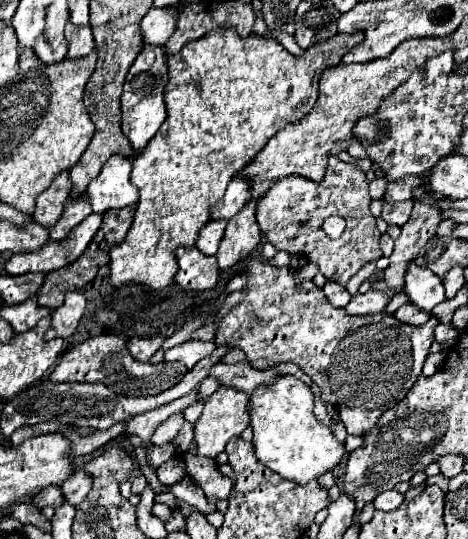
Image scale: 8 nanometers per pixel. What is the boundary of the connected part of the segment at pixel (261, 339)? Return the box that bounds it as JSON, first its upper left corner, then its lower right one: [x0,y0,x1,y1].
[238,260,438,436]

